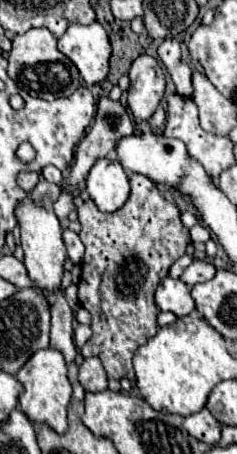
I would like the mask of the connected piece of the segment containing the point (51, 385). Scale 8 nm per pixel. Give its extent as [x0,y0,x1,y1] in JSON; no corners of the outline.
[17,349,71,433]

